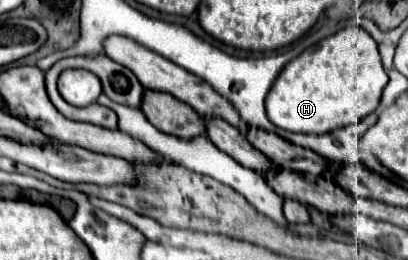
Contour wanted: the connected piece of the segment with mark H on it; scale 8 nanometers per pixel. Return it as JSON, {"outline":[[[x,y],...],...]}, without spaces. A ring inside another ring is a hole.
{"outline":[[[347,26],[307,48],[281,70],[265,100],[267,116],[277,128],[289,132],[325,134],[371,114],[379,106],[387,80],[373,38],[361,26]]]}

